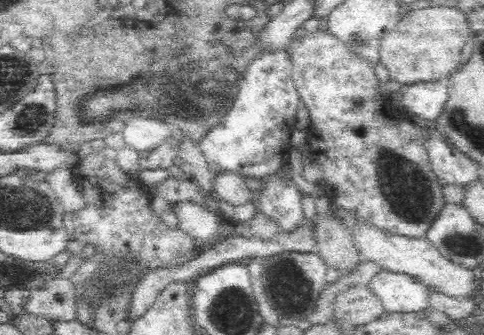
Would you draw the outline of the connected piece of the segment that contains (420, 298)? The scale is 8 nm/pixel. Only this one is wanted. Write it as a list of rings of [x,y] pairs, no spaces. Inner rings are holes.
[[[380,271],[367,284],[386,313],[423,312],[429,304],[426,286],[407,274]]]

